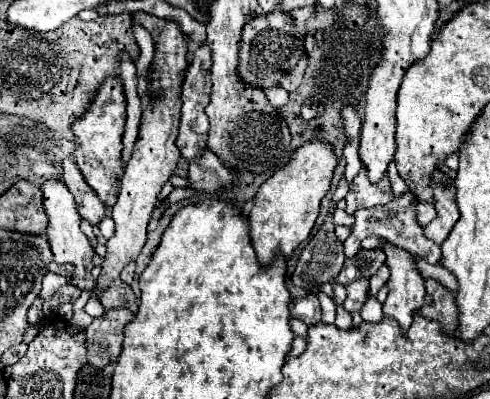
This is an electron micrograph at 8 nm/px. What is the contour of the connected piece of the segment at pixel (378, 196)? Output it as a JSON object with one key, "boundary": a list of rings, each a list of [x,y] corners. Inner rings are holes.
{"boundary":[[[361,167],[359,175],[351,181],[349,193],[345,195],[347,207],[345,211],[349,215],[353,215],[357,209],[363,207],[377,207],[377,205],[385,205],[389,201],[393,201],[393,191],[391,191],[391,181],[387,175],[383,175],[383,179],[379,183],[371,183],[367,179],[367,169]]]}

